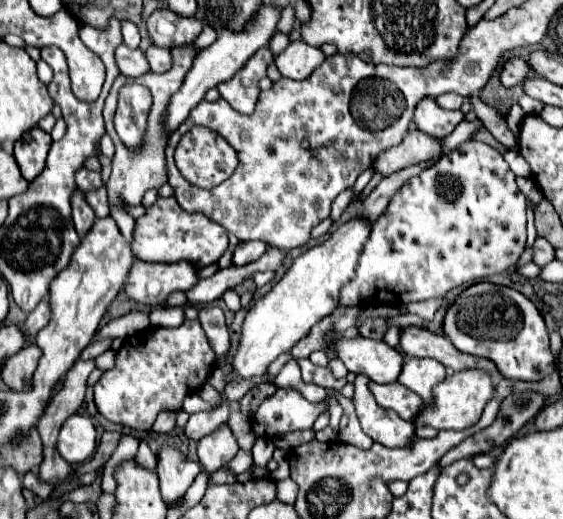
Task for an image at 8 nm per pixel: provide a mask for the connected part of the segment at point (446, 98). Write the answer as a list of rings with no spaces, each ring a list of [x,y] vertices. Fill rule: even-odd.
[[[443,93],[437,97],[437,103],[443,107],[443,109],[461,109],[463,105],[463,97],[457,95],[457,93]]]

